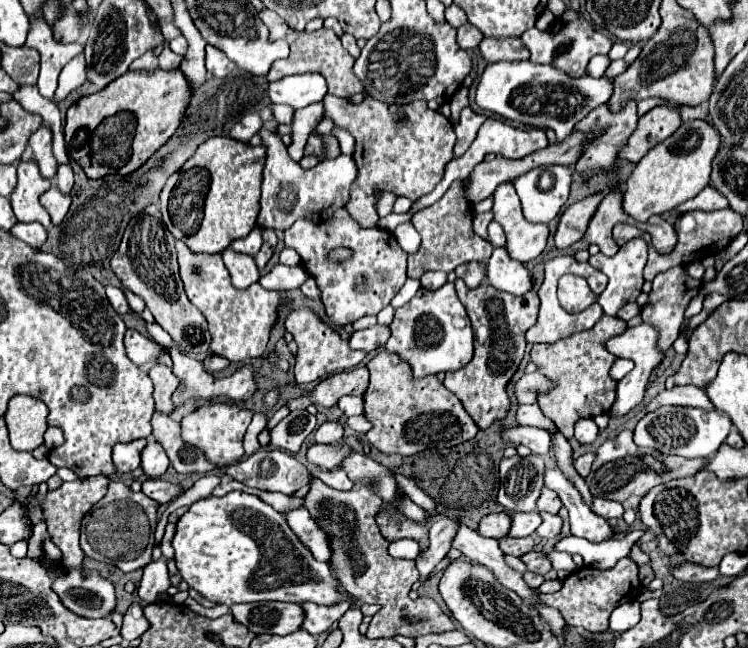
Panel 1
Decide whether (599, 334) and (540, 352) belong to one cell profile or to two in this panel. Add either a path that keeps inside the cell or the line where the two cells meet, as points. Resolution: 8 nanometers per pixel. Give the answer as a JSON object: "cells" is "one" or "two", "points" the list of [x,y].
{"cells":"one","points":[[575,352]]}

